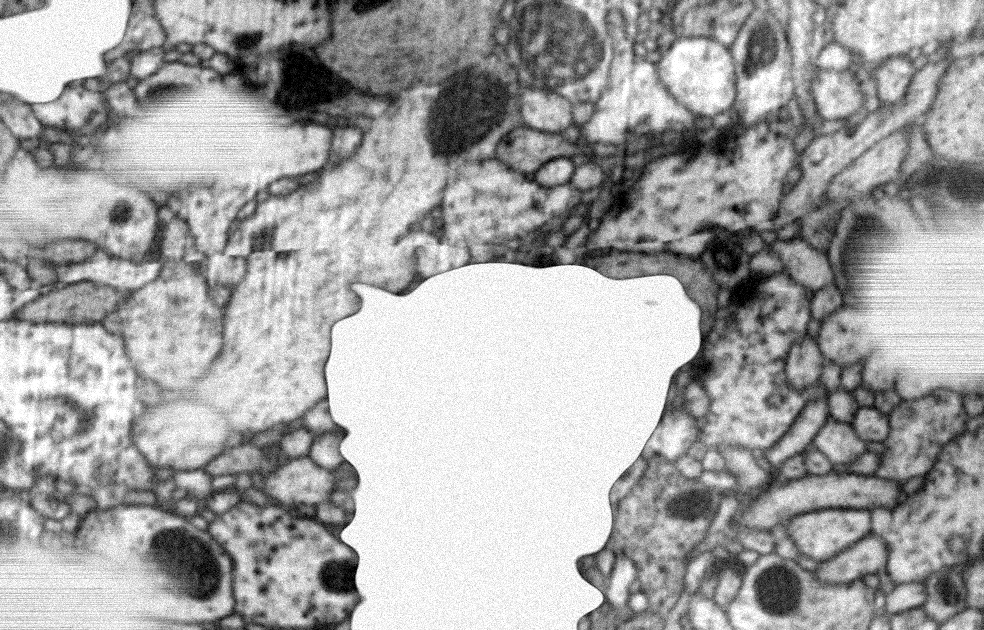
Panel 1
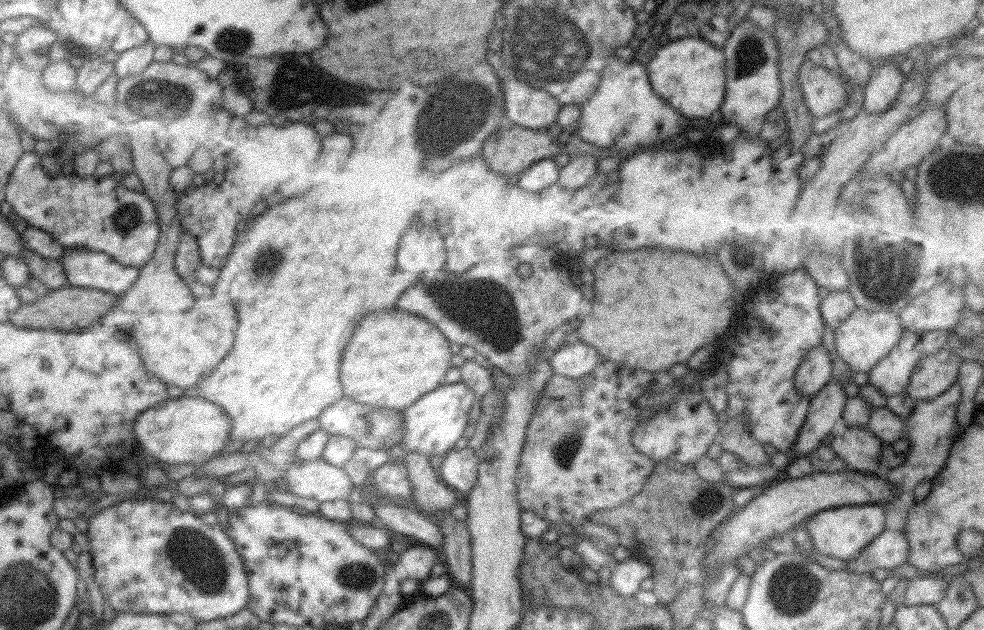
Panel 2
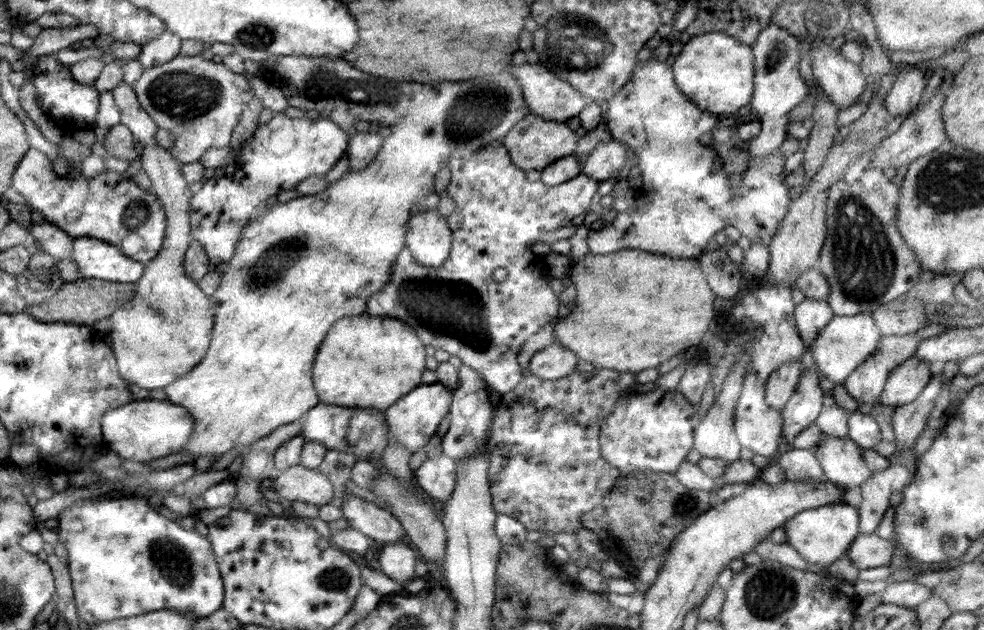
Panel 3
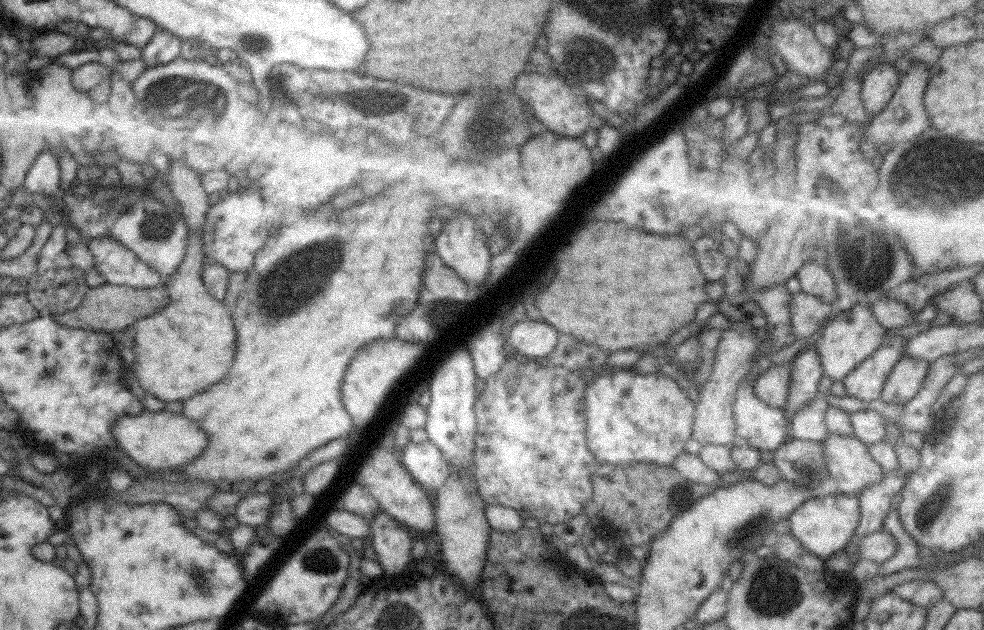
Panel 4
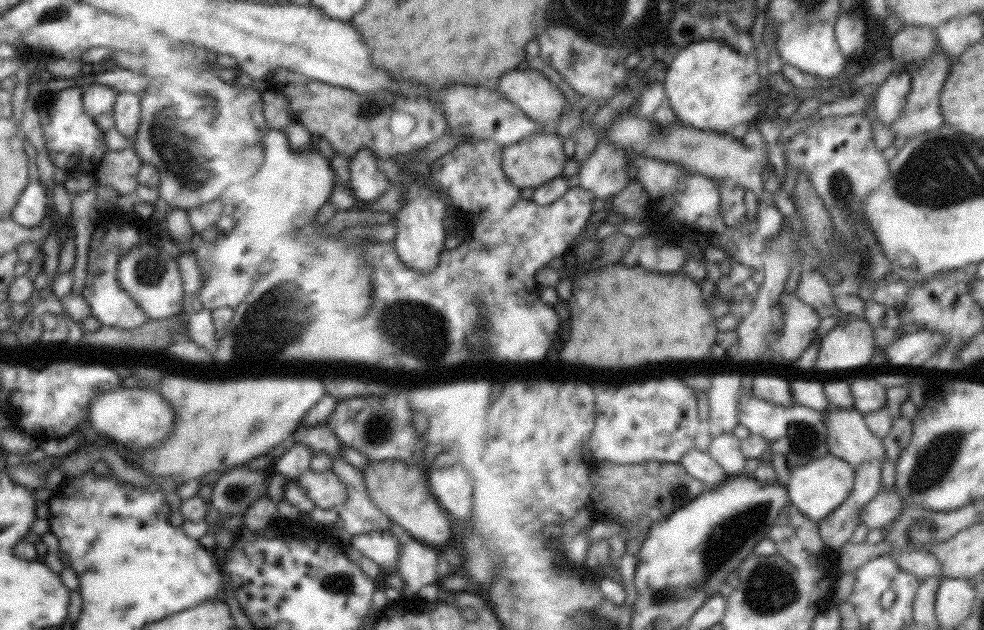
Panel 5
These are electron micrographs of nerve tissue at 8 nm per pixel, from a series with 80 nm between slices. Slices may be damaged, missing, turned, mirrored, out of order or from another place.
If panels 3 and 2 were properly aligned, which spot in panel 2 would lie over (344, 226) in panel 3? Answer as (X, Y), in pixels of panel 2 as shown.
(337, 232)

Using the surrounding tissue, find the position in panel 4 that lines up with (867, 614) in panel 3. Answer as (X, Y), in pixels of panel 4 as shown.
(870, 610)

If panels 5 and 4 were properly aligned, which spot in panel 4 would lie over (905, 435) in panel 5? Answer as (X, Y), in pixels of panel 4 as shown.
(914, 468)

